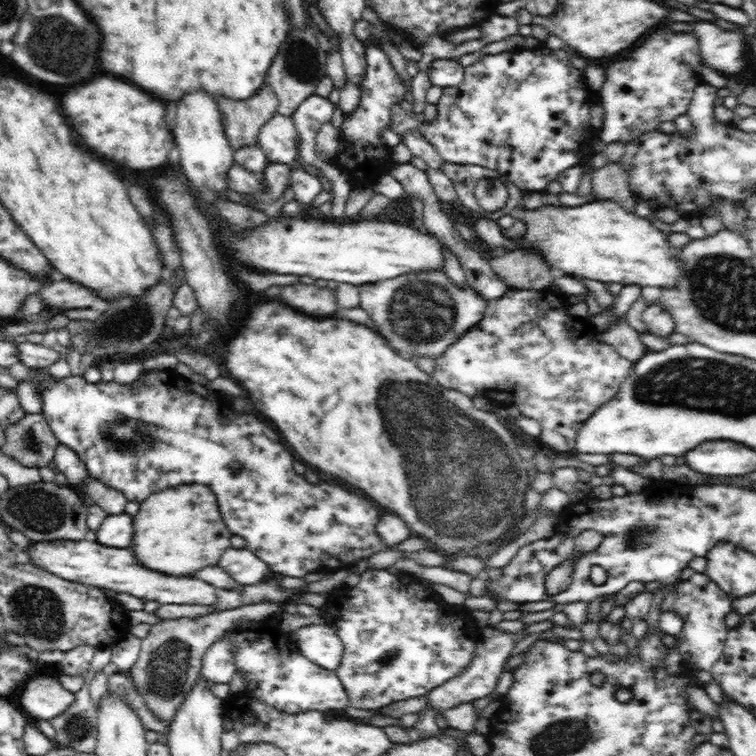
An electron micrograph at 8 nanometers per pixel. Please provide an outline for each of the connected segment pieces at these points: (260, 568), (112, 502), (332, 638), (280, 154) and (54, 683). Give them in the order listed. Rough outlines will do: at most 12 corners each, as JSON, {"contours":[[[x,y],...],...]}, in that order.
{"contours":[[[246,547],[227,548],[218,566],[242,586],[264,582],[269,567]],[[91,478],[84,482],[89,504],[109,515],[124,513],[123,492]],[[328,623],[298,628],[299,653],[326,670],[340,666],[343,643]],[[276,114],[257,142],[269,162],[297,160],[299,136],[292,118]],[[38,672],[24,692],[26,714],[51,720],[75,700],[56,678]]]}

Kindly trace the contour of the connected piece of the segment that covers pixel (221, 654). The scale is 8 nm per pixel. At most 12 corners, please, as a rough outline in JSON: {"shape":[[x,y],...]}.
{"shape":[[216,640],[202,658],[210,684],[228,684],[237,672],[232,641]]}

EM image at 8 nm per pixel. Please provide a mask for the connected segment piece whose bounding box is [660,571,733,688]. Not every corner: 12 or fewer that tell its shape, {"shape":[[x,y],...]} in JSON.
{"shape":[[696,571],[660,609],[682,617],[683,666],[703,688],[724,651],[732,600]]}

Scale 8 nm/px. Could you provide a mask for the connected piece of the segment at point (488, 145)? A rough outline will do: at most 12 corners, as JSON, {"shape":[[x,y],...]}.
{"shape":[[570,50],[485,54],[419,127],[525,192],[589,157]]}

